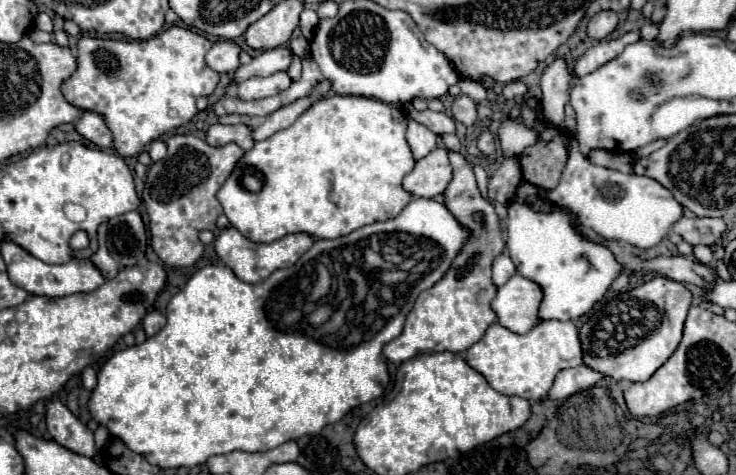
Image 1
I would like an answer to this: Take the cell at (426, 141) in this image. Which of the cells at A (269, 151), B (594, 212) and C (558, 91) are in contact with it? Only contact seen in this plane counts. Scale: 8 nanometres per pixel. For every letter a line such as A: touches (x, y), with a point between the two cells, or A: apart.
A: touches (407, 141)
B: apart
C: apart

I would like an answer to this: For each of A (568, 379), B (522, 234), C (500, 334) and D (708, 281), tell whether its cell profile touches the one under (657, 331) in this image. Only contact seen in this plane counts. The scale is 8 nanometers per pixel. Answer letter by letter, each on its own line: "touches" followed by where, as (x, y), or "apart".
A: touches (595, 370)
B: touches (598, 304)
C: touches (581, 346)
D: touches (673, 280)

